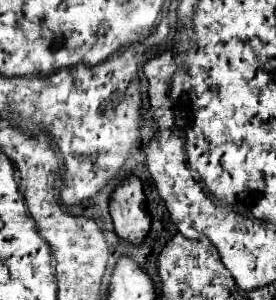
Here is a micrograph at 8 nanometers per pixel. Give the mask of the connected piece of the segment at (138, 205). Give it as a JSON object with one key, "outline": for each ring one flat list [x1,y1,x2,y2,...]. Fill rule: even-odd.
{"outline":[[128,177,110,197,110,215,120,239,142,245,150,231,150,215,144,207,144,191,138,177]]}

